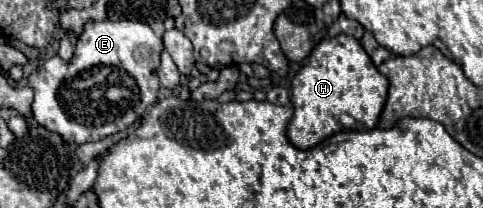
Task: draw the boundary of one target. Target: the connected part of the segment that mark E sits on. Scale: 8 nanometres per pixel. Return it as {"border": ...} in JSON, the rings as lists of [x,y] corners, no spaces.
{"border":[[[89,19],[69,61],[55,55],[27,77],[27,85],[35,91],[35,121],[77,145],[131,127],[157,99],[159,79],[155,69],[161,49],[163,41],[145,23]]]}

